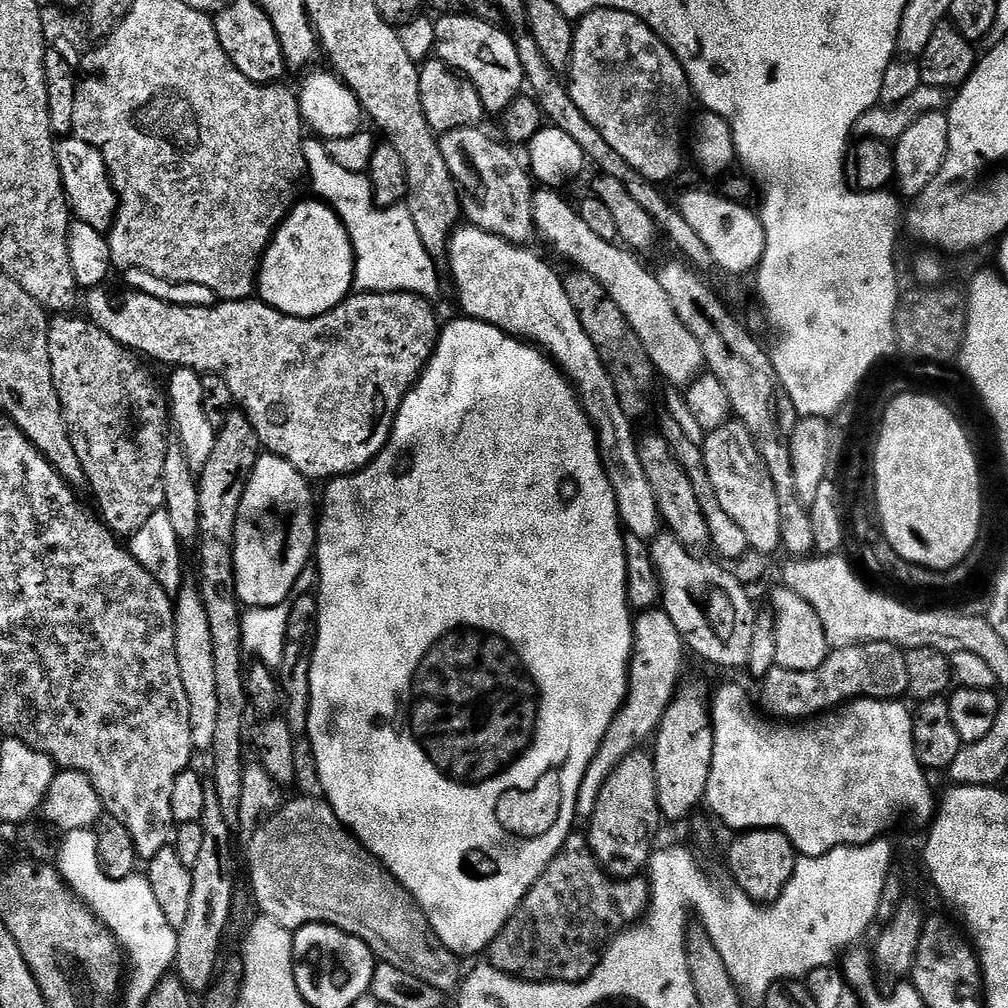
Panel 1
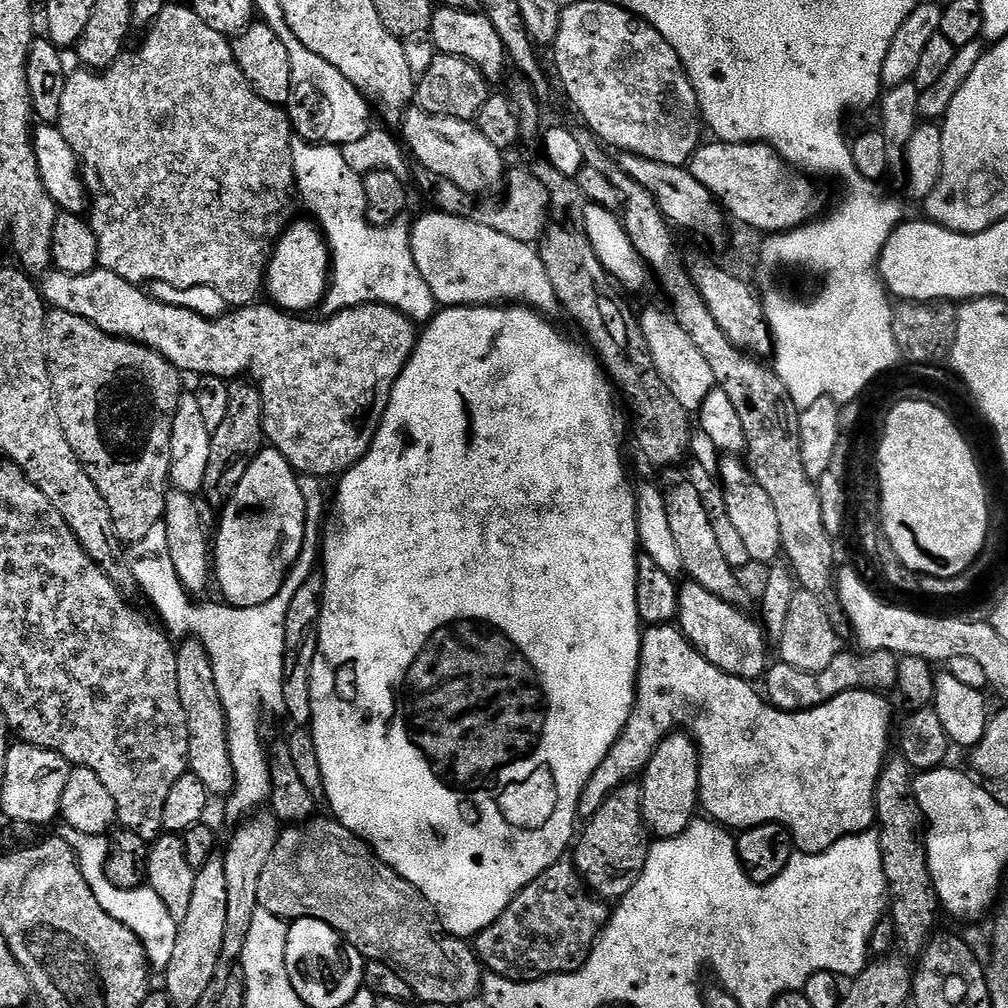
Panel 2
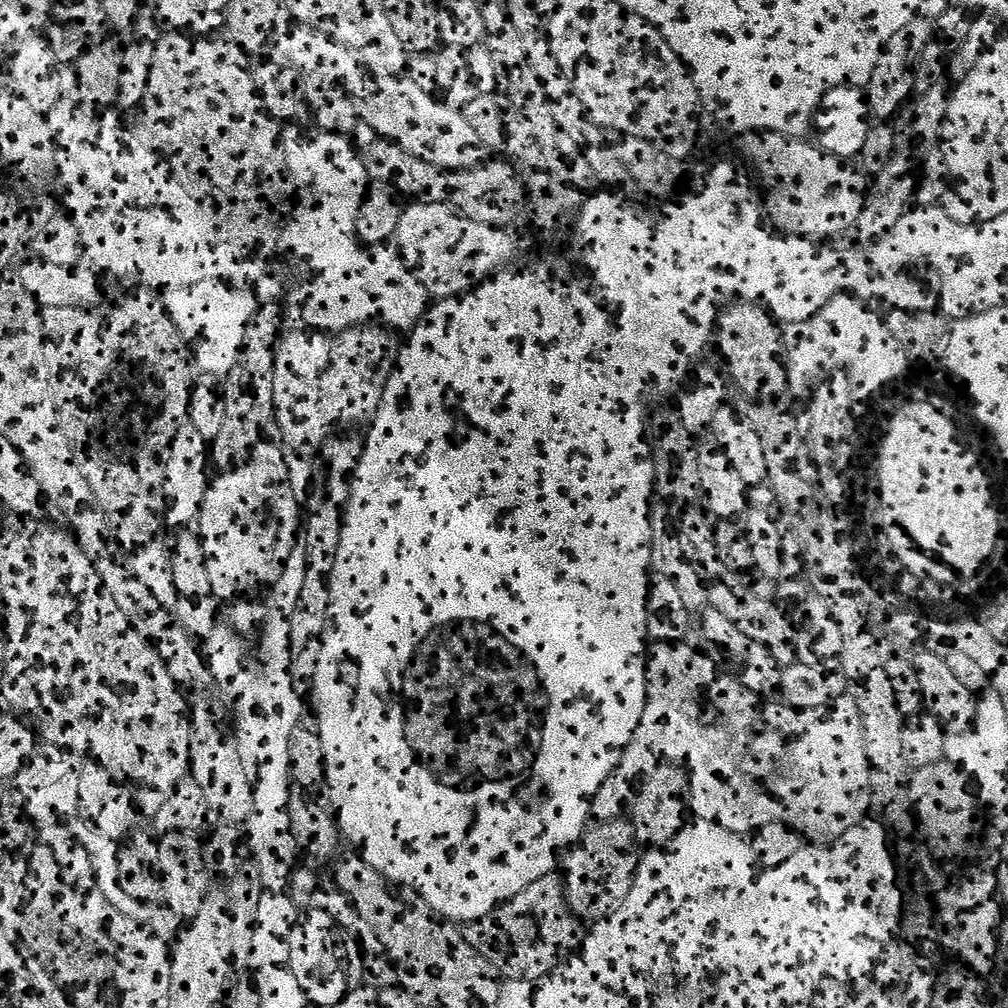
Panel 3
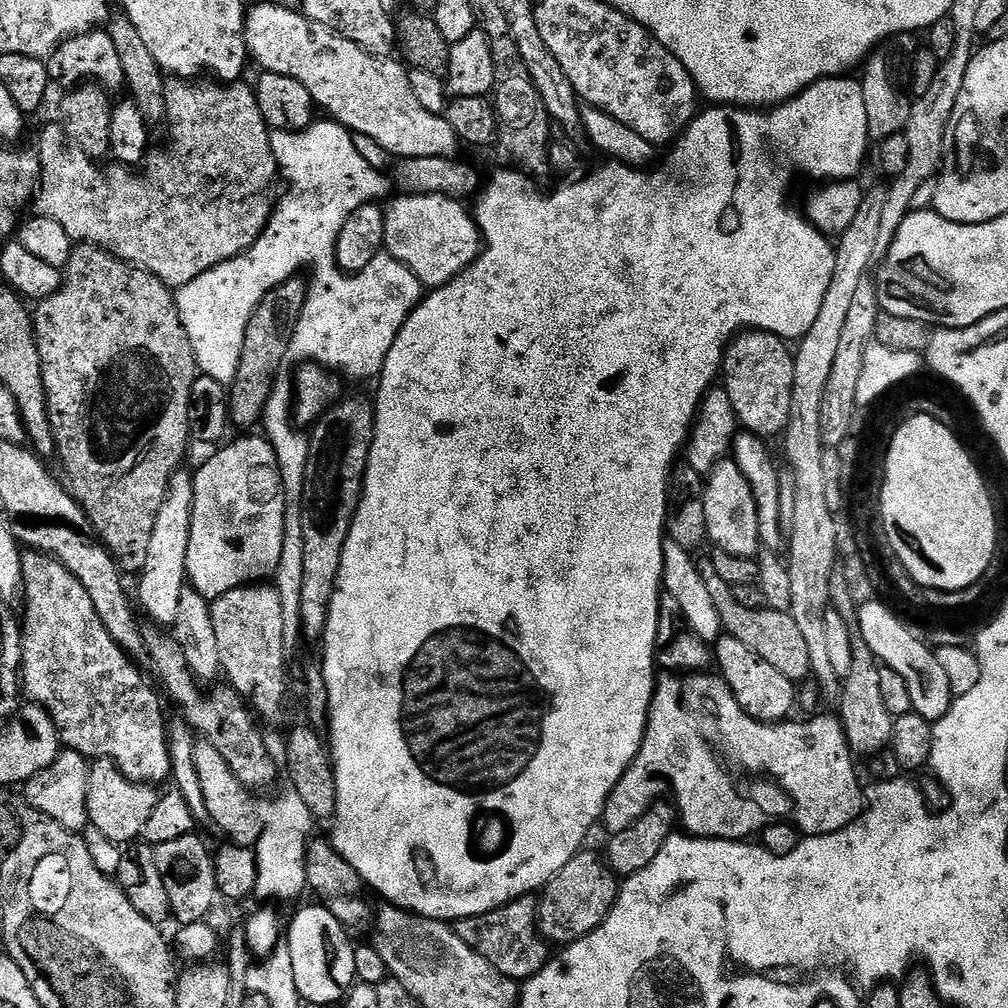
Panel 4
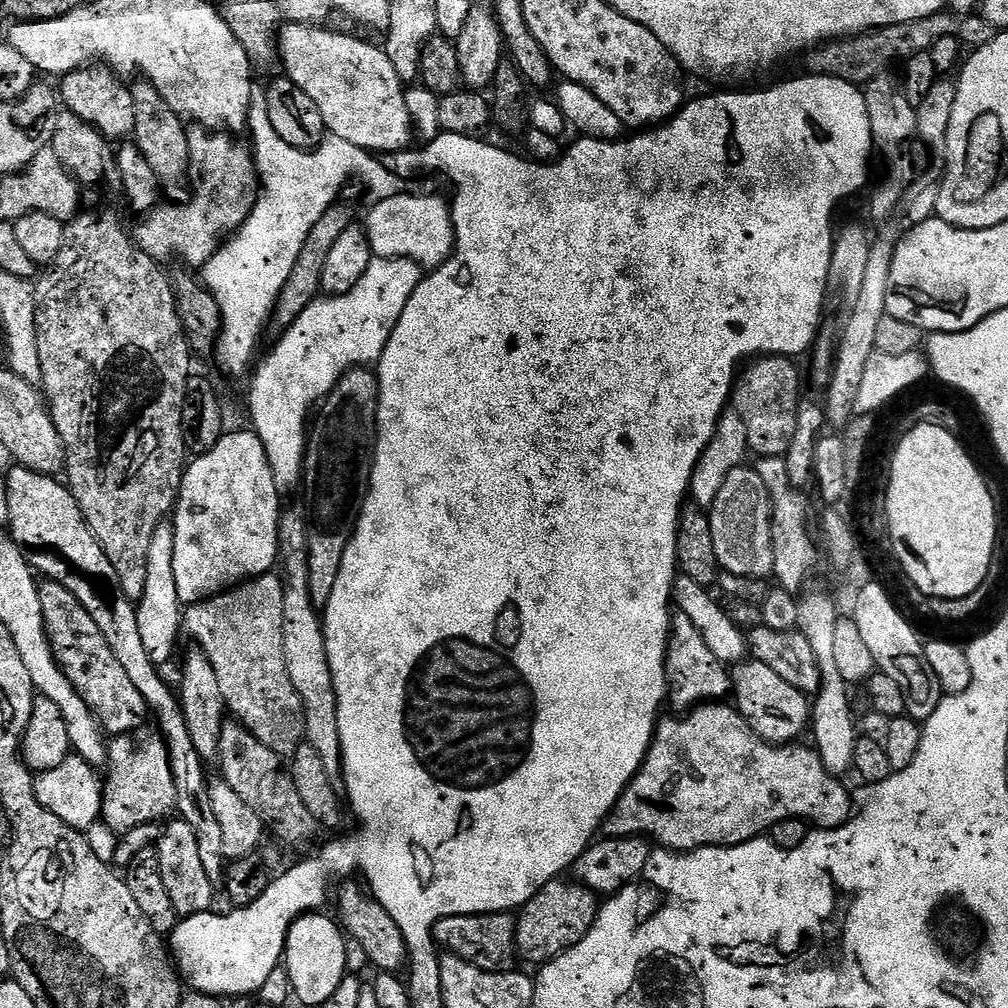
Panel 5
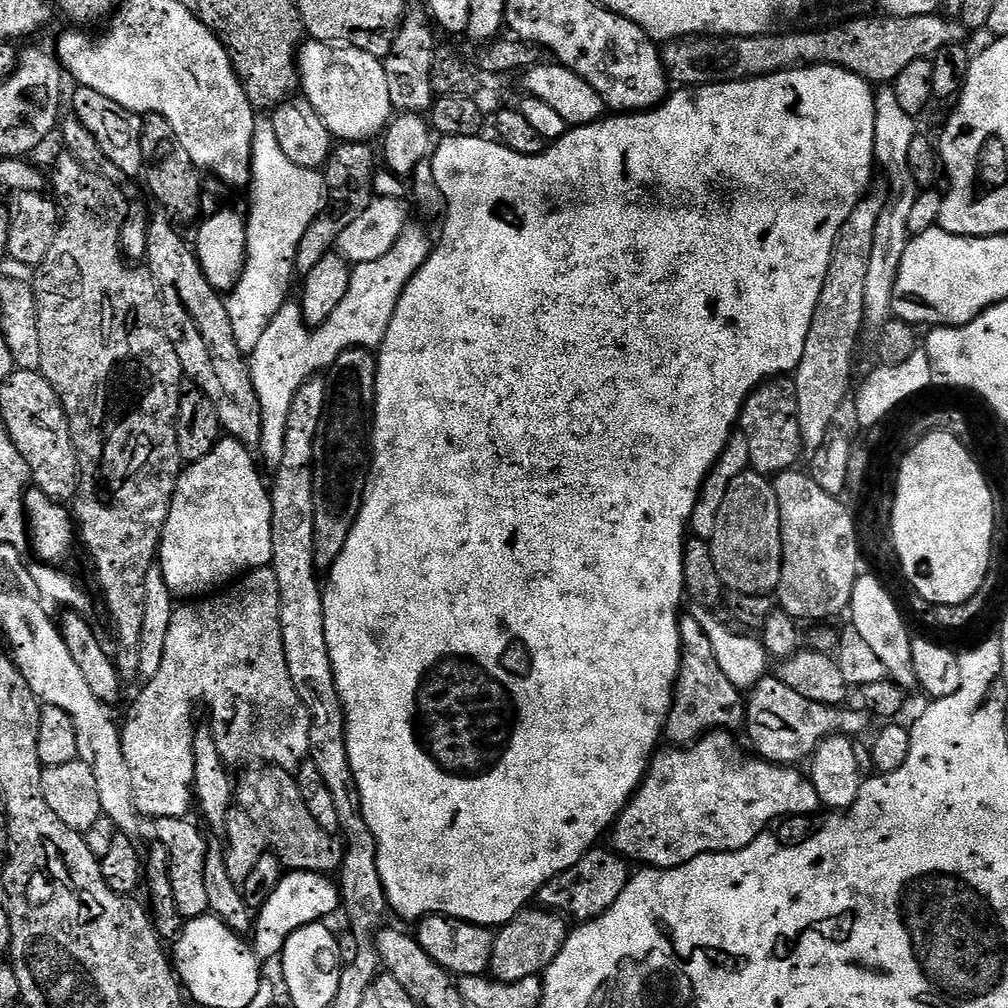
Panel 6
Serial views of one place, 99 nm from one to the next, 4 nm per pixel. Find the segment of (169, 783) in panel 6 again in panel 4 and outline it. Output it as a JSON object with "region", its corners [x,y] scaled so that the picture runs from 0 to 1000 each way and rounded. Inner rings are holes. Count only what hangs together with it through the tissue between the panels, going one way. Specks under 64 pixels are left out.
{"region":[[[262,577],[233,583],[209,596],[209,601],[212,629],[216,629],[218,662],[221,670],[226,670],[225,678],[248,695],[253,709],[259,715],[280,713],[282,697],[286,694],[286,659],[282,656],[282,606],[277,585]],[[111,754],[90,755],[85,780],[87,816],[90,820],[96,821],[110,837],[127,839],[138,834],[156,793],[157,786],[152,779],[133,777],[121,768],[121,764]]]}

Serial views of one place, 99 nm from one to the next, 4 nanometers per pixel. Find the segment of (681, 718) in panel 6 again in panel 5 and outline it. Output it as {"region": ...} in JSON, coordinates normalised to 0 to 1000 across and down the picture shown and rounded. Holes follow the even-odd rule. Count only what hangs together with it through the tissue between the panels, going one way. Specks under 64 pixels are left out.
{"region":[[[671,605],[666,608],[663,616],[663,644],[659,646],[659,677],[661,680],[661,694],[668,698],[675,708],[703,696],[714,696],[718,689],[726,687],[726,673],[723,664],[700,641],[696,628],[688,616]]]}

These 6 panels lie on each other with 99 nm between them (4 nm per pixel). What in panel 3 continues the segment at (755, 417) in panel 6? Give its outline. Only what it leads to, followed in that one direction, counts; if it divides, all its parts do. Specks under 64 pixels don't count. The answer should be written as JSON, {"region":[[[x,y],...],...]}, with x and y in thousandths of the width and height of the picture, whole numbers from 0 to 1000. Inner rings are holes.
{"region":[[[737,300],[723,301],[710,317],[708,341],[714,344],[714,353],[719,361],[717,364],[725,384],[729,388],[731,385],[738,395],[746,399],[770,399],[775,396],[773,393],[777,389],[783,388],[782,359],[778,356],[778,325],[762,311],[761,306]]]}

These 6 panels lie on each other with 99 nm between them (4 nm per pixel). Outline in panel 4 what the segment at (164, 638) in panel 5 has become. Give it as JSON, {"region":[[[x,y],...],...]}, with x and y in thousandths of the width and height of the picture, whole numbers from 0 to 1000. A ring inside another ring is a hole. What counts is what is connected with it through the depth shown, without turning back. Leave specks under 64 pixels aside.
{"region":[[[180,466],[171,471],[171,477],[167,483],[167,489],[165,494],[161,498],[161,506],[157,506],[157,518],[153,518],[153,530],[149,530],[149,550],[145,550],[145,562],[143,566],[138,568],[137,575],[139,575],[139,595],[137,591],[137,599],[141,604],[143,602],[143,607],[152,615],[152,620],[155,621],[170,621],[174,619],[175,614],[177,613],[177,597],[181,593],[181,585],[185,582],[185,576],[187,573],[187,566],[185,565],[185,546],[188,546],[188,518],[190,517],[190,503],[192,502],[192,478],[191,478],[191,469],[186,466]]]}

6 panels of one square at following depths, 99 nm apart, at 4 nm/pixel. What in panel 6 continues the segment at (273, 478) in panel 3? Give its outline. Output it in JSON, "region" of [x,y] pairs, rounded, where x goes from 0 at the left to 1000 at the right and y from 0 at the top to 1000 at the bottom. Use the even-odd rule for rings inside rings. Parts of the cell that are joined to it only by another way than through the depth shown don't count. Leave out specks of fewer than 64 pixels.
{"region":[[[220,435],[212,442],[212,446],[208,446],[208,450],[204,450],[204,454],[200,454],[196,458],[186,461],[186,463],[184,463],[182,467],[180,467],[179,477],[175,479],[171,501],[169,502],[169,506],[167,507],[167,513],[165,514],[163,529],[161,530],[161,534],[159,535],[159,547],[157,549],[157,563],[161,565],[161,571],[163,573],[163,576],[165,577],[165,581],[171,586],[172,592],[202,593],[205,592],[211,585],[218,585],[223,581],[229,580],[235,573],[241,572],[243,569],[250,567],[254,563],[264,563],[269,561],[270,494],[268,491],[268,484],[264,479],[264,476],[261,476],[261,474],[258,473],[257,466],[254,465],[254,460],[256,461],[255,453],[251,451],[251,449],[250,453],[246,448],[249,448],[247,441],[240,439],[238,437]]]}

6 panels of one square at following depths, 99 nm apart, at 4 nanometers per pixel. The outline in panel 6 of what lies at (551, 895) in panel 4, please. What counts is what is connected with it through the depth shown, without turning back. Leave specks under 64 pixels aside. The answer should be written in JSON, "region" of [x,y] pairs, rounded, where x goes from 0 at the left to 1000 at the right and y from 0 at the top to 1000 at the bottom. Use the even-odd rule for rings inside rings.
{"region":[[[539,899],[521,901],[491,926],[487,967],[499,976],[518,974],[518,970],[523,968],[536,968],[546,958],[546,954],[554,950],[564,924],[564,914],[557,906]]]}

